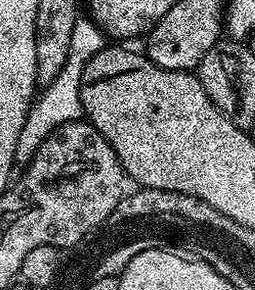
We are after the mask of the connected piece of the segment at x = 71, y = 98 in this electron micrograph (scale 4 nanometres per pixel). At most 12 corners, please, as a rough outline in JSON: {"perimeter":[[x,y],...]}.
{"perimeter":[[78,19],[62,71],[39,90],[18,135],[31,161],[54,130],[84,117],[84,65],[106,33]]}

